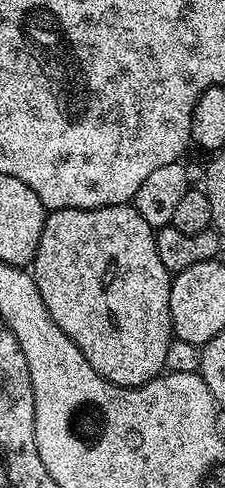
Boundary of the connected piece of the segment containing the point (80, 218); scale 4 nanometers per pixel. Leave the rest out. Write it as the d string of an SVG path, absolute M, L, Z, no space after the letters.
M119 203L113 207L95 207L89 211L69 207L48 211L42 225L42 237L38 241L38 253L30 265L30 270L38 285L38 293L42 293L42 301L46 305L50 317L54 317L58 329L62 329L62 333L66 333L66 337L70 337L70 341L74 341L74 345L78 345L82 357L86 357L86 361L90 361L90 365L94 365L96 372L102 377L106 377L106 381L119 387L141 387L165 370L166 349L170 349L174 338L170 317L170 285L173 274L166 269L166 265L162 265L162 260L158 258L156 231L143 219L142 213L136 211L135 206Z

